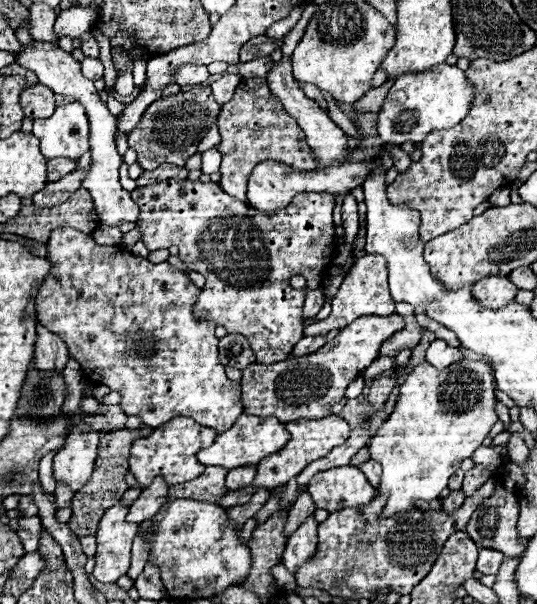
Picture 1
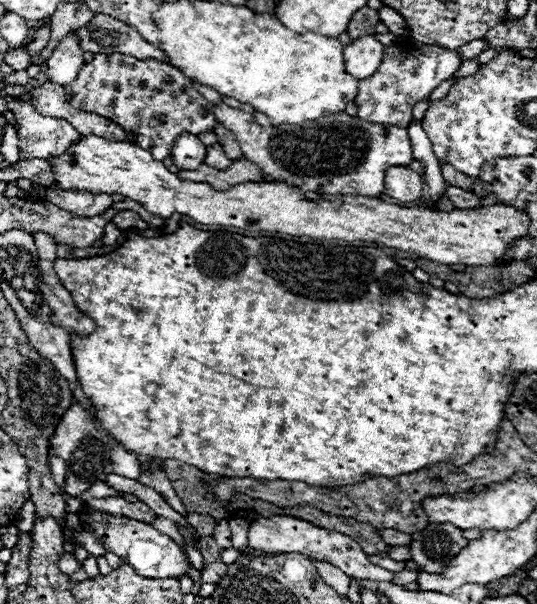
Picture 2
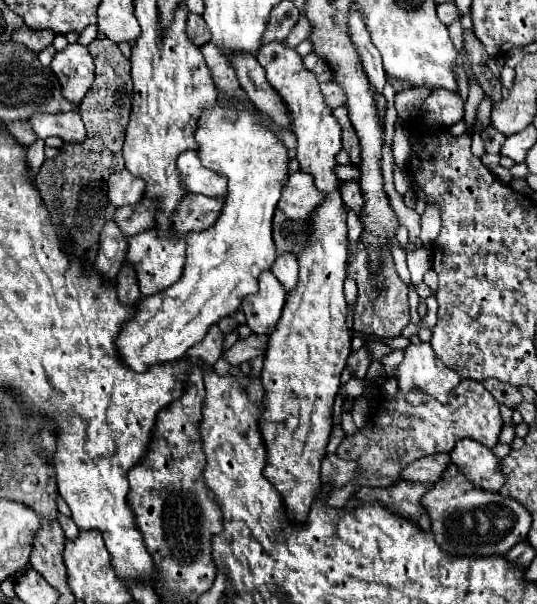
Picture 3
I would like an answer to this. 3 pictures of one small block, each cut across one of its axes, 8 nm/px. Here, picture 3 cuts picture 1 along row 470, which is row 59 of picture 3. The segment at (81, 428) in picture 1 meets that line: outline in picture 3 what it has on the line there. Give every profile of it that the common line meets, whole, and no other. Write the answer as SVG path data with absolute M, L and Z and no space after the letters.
M76 42L68 44L66 50L56 52L50 68L62 86L62 96L78 106L94 82L94 62L88 48Z

